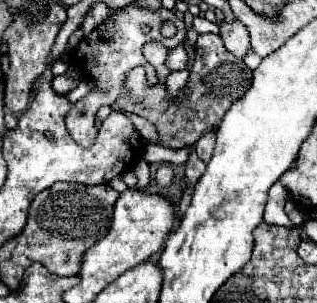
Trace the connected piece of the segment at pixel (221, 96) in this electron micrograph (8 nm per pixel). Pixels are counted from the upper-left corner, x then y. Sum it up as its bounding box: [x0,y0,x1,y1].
[112,34,252,150]

